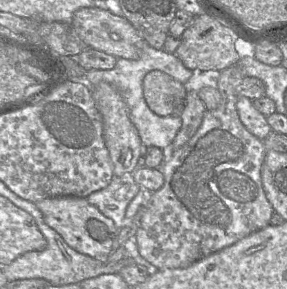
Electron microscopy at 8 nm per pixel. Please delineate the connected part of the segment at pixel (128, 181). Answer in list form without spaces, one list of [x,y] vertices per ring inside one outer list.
[[[126,173],[121,177],[114,176],[107,187],[91,193],[86,199],[104,216],[112,219],[117,229],[120,229],[126,208],[140,189],[132,174]]]

